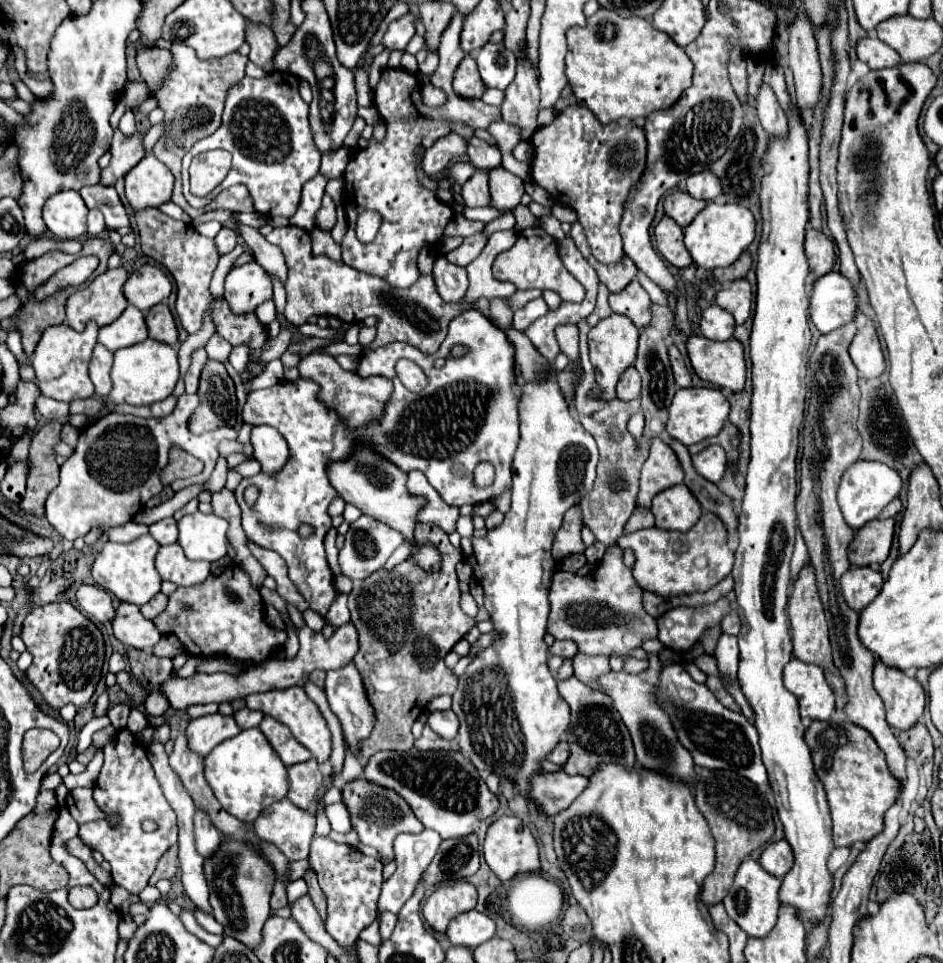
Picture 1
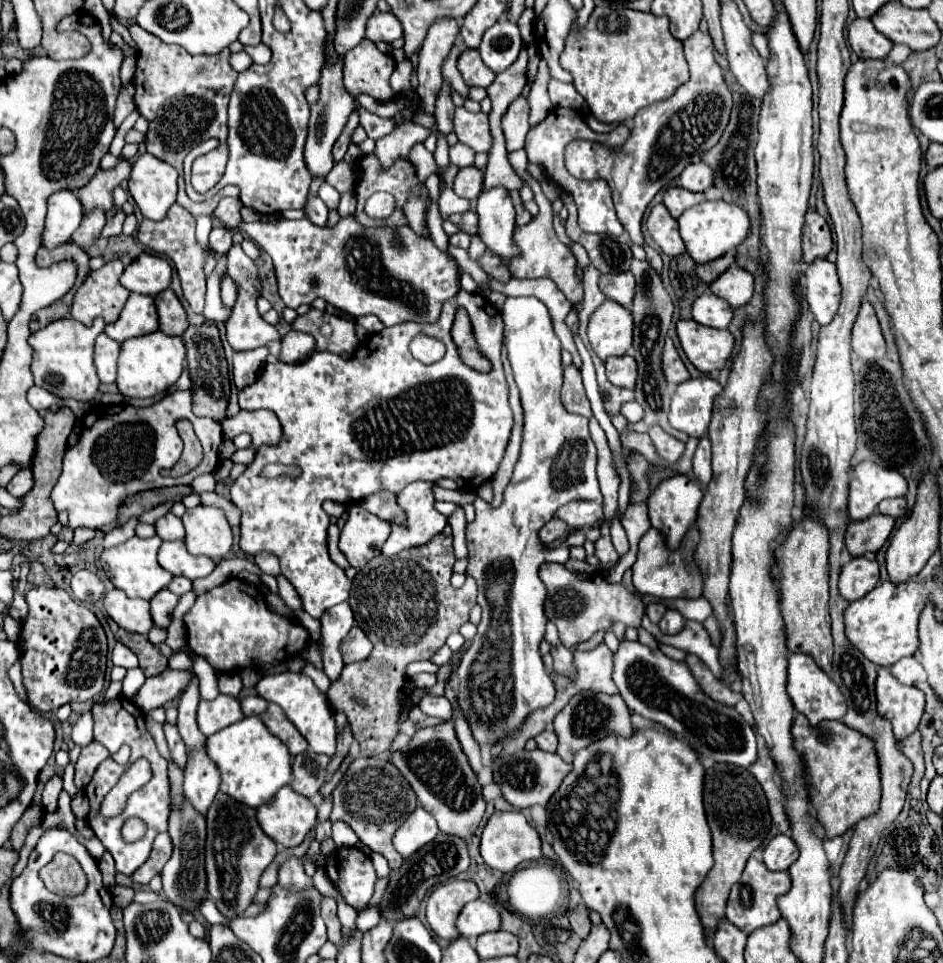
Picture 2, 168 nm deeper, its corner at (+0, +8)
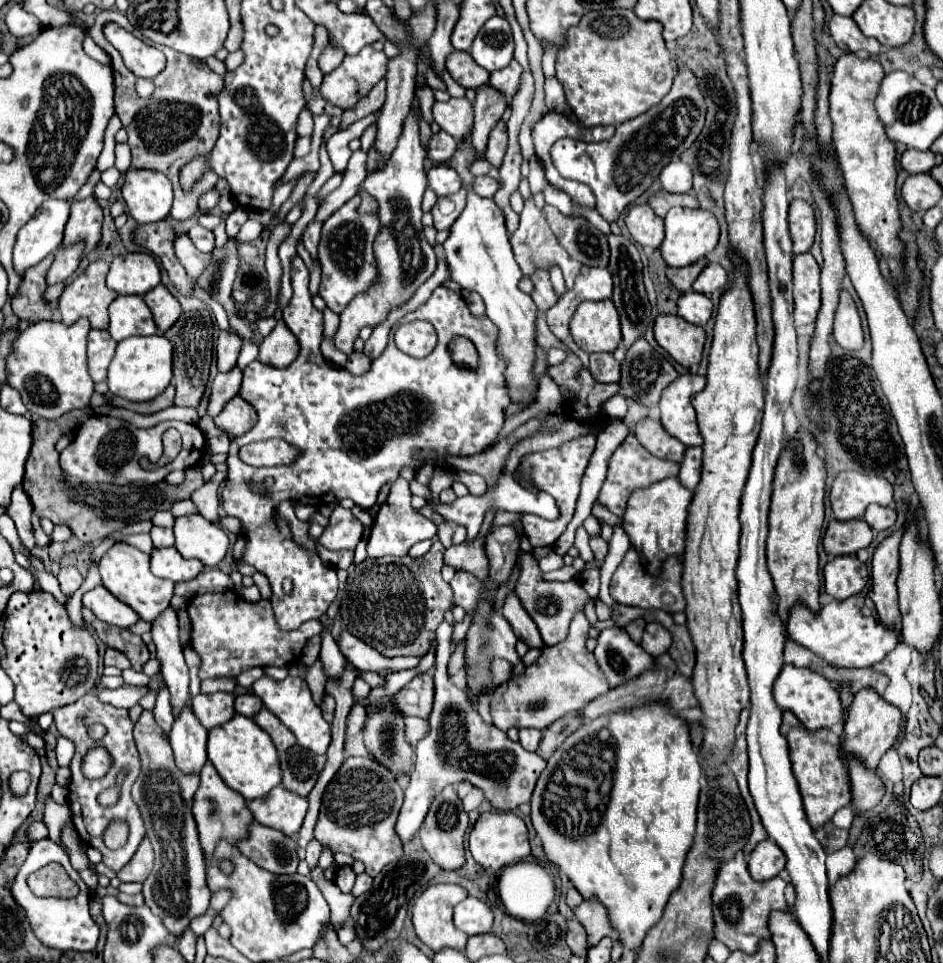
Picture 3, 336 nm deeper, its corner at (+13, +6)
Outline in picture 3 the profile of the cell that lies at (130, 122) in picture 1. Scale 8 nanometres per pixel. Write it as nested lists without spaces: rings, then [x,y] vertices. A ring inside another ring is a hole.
[[[116,143],[116,169],[126,173],[130,169],[130,147],[128,143]]]

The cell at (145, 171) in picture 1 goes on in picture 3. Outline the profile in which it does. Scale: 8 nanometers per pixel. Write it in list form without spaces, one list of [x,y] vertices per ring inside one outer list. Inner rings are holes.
[[[128,169],[122,197],[128,213],[140,223],[154,223],[168,217],[172,207],[172,183],[166,175],[150,169]]]

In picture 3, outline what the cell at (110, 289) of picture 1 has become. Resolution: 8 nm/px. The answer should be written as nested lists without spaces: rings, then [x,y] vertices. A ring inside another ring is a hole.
[[[94,261],[80,277],[66,285],[58,303],[64,325],[72,325],[86,317],[90,319],[92,329],[108,327],[108,305],[118,297],[118,293],[106,287],[106,275],[108,263]]]

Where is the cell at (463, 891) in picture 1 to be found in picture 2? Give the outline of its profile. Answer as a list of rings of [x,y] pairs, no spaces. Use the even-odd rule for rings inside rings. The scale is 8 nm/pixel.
[[[453,879],[439,885],[427,899],[427,921],[433,933],[447,941],[455,941],[457,937],[461,937],[461,933],[457,933],[455,921],[461,909],[477,897],[479,889],[473,881]]]

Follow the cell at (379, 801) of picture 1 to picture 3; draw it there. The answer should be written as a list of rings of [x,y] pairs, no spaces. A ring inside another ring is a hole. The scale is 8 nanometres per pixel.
[[[348,757],[324,791],[314,837],[322,845],[330,845],[332,851],[364,861],[366,873],[376,877],[388,863],[402,855],[402,843],[394,831],[402,799],[404,791],[384,765],[370,757]]]

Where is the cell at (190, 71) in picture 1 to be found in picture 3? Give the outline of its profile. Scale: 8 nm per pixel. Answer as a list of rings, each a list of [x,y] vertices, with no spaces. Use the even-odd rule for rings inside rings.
[[[100,11],[88,29],[90,37],[110,55],[112,59],[112,75],[114,75],[114,107],[116,115],[122,121],[122,127],[128,131],[128,145],[132,149],[132,167],[134,169],[152,169],[164,173],[172,185],[174,185],[174,203],[170,217],[176,221],[190,219],[198,211],[198,199],[216,187],[218,175],[216,173],[206,173],[204,181],[196,183],[196,187],[190,193],[184,193],[178,183],[178,171],[182,165],[186,165],[192,157],[204,155],[212,151],[218,131],[220,131],[220,121],[218,121],[218,93],[224,87],[224,79],[216,75],[206,61],[192,59],[188,55],[180,55],[178,51],[172,51],[170,47],[158,45],[160,51],[166,55],[166,67],[160,75],[152,79],[154,83],[154,93],[148,99],[142,99],[136,93],[136,75],[124,65],[122,55],[108,43],[104,37],[104,25],[106,23],[118,23],[126,31],[132,31],[132,25],[128,23],[126,15],[120,11]]]

